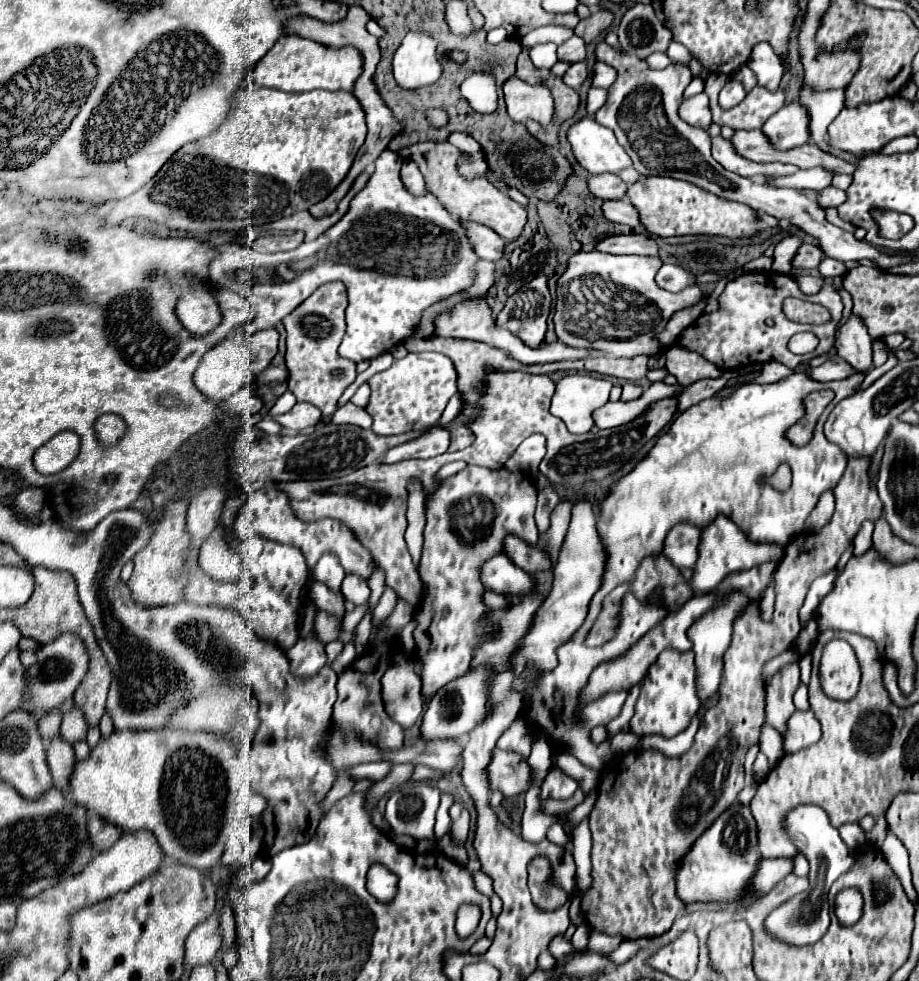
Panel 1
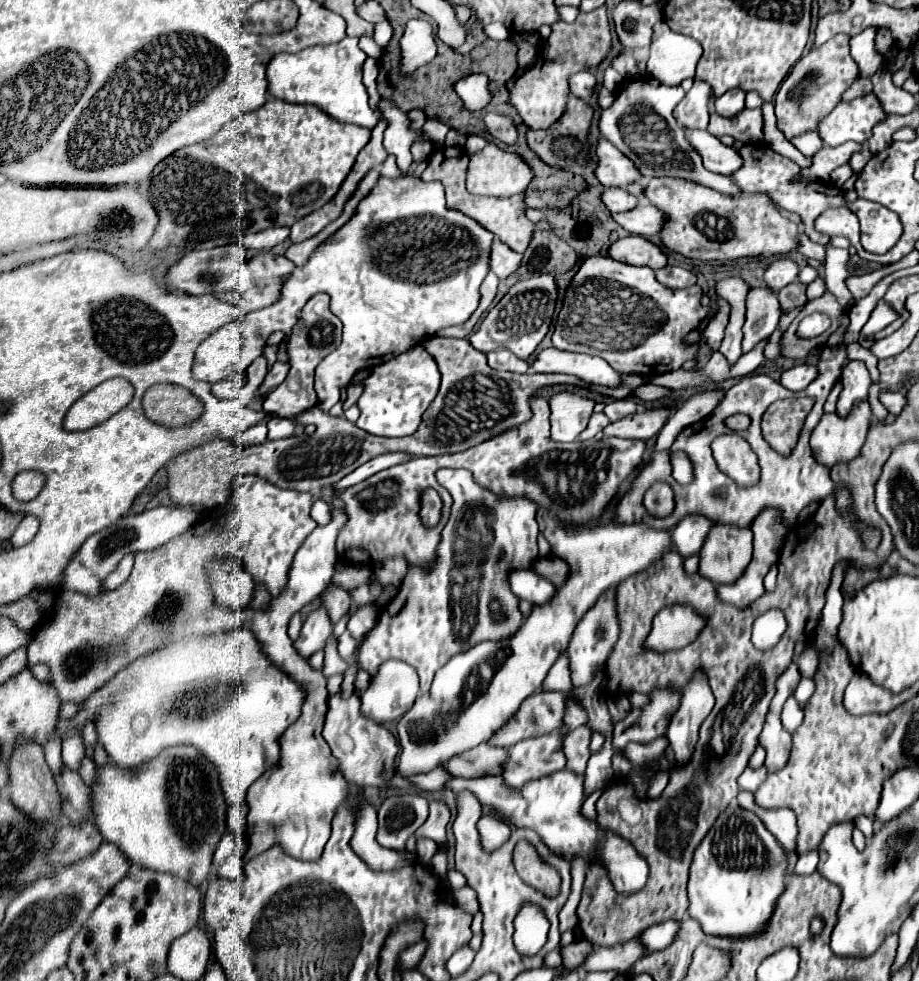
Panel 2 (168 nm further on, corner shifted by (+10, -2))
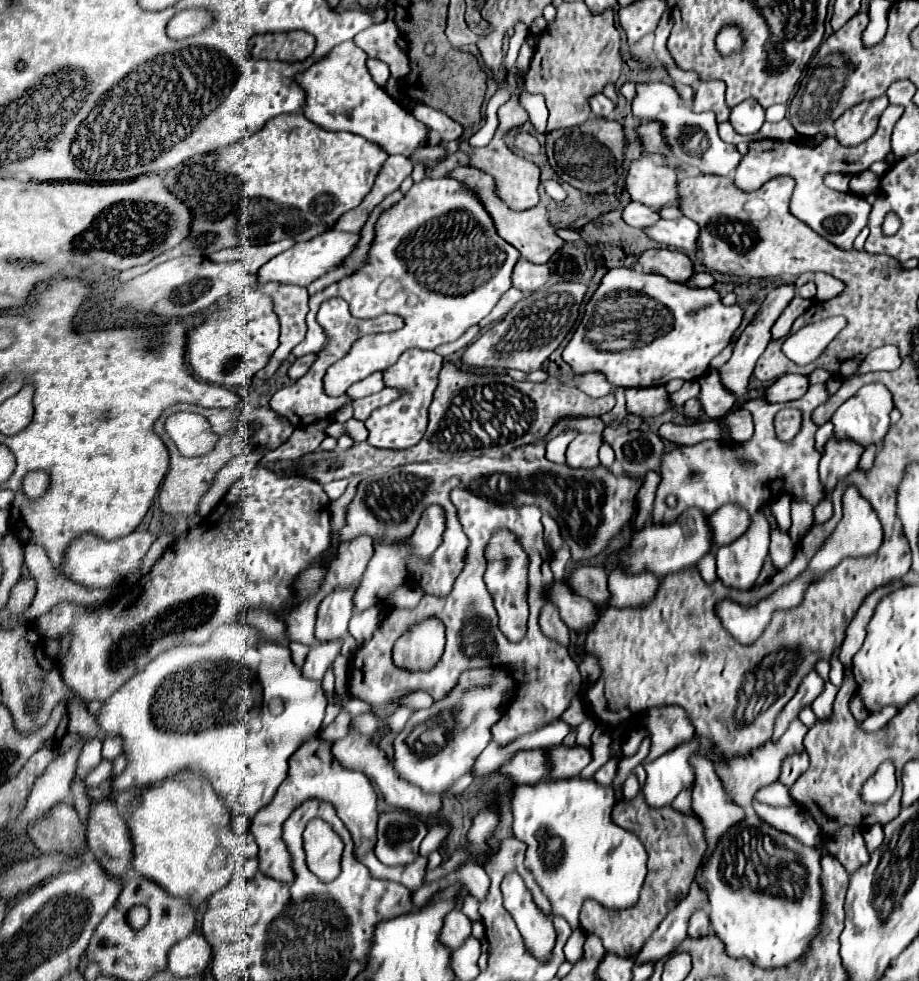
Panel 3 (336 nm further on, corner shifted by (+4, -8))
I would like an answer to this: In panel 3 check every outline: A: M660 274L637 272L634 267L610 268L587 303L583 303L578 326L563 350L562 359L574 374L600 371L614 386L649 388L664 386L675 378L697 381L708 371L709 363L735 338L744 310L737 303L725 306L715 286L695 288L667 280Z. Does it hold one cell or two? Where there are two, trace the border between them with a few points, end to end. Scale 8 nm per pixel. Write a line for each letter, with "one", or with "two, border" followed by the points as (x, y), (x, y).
A: one

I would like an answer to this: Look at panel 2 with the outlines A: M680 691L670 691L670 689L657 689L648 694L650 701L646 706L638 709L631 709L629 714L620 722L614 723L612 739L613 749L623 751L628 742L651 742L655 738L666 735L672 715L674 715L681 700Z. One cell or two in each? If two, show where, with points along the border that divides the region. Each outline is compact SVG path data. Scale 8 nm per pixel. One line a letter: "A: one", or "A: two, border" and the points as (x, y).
A: one

